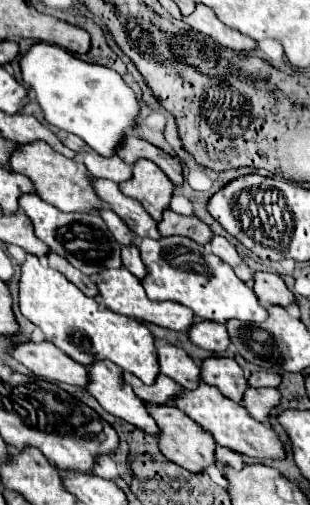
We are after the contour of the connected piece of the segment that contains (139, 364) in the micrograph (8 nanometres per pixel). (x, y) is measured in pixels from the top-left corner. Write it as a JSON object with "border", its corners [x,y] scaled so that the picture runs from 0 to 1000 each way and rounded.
{"border":[[[84,501],[84,513],[65,525],[58,596],[71,624],[129,648],[148,671],[239,715],[290,723],[316,711],[355,711],[477,762],[497,758],[503,743],[516,739],[497,695],[497,663],[445,632],[381,624],[348,608],[329,608],[303,588],[277,588],[194,537],[135,525],[103,501]]]}

